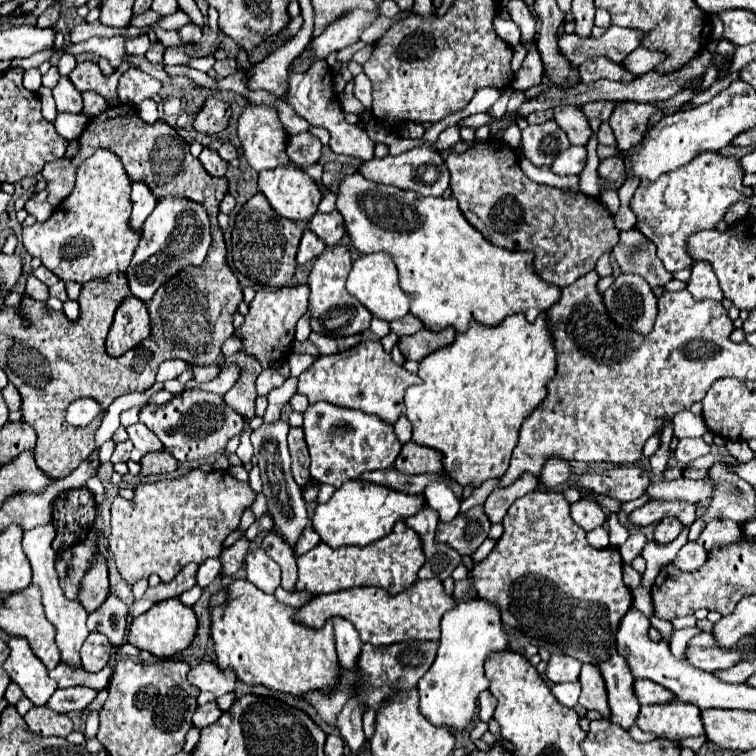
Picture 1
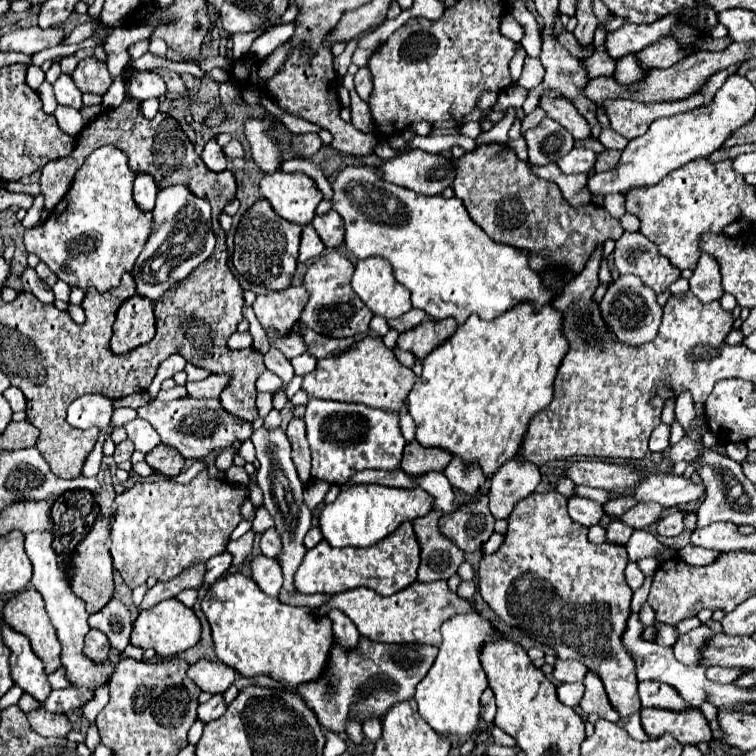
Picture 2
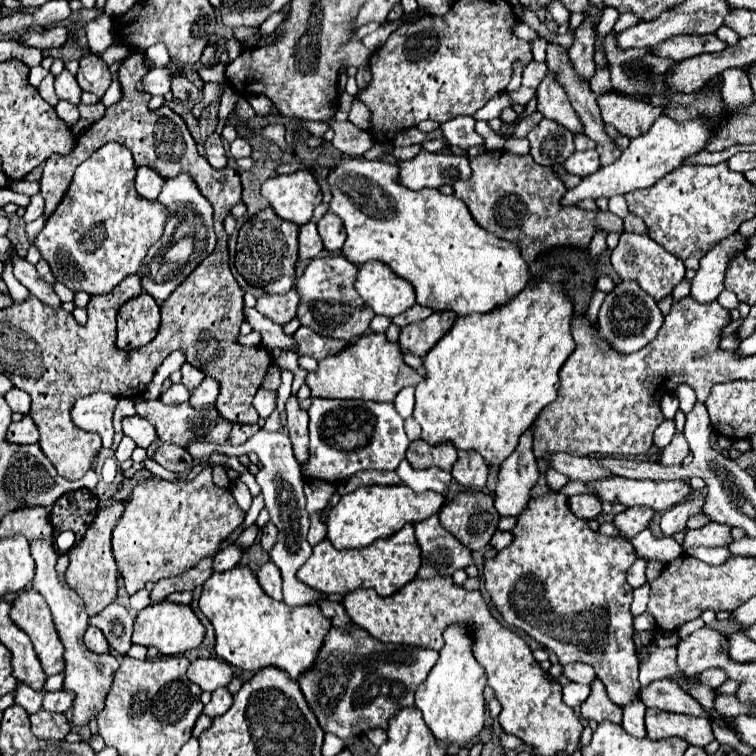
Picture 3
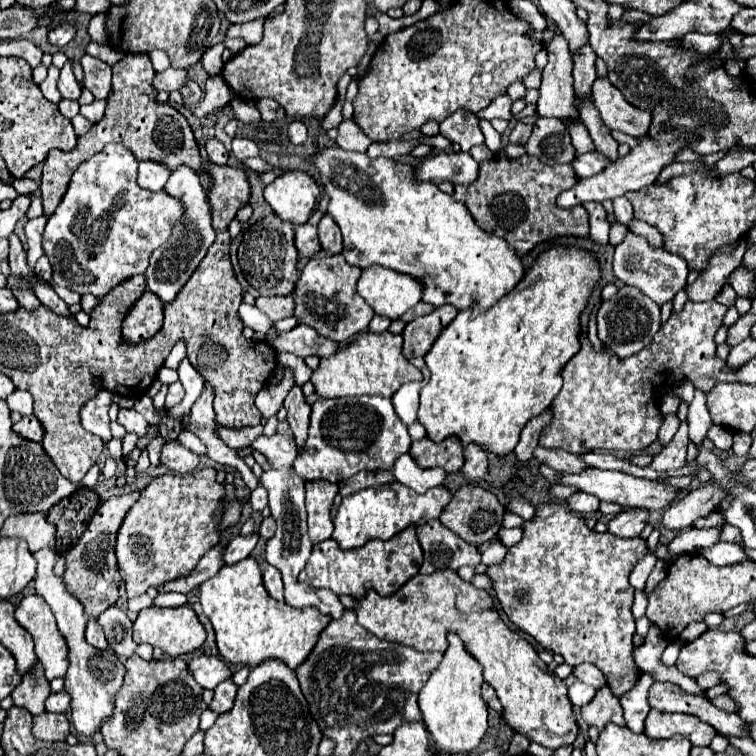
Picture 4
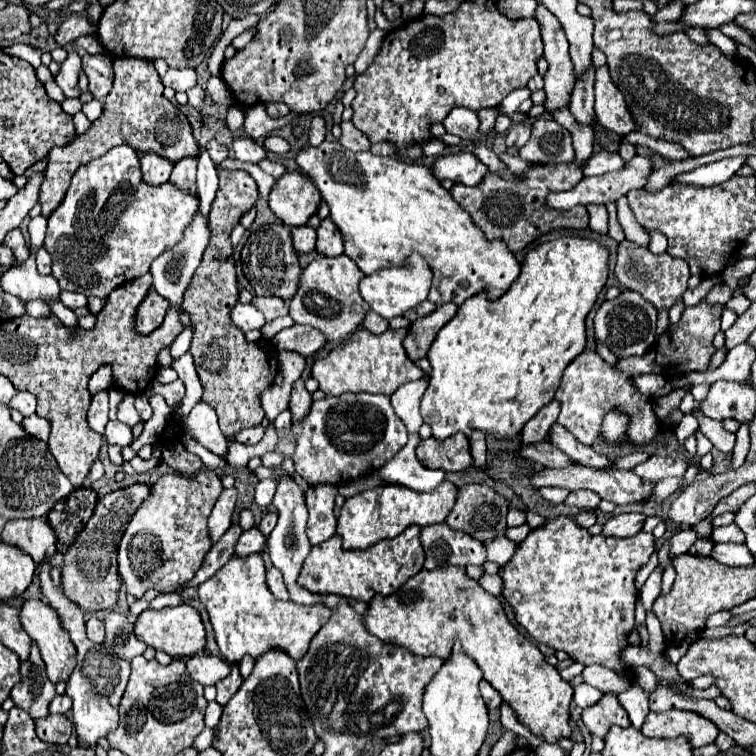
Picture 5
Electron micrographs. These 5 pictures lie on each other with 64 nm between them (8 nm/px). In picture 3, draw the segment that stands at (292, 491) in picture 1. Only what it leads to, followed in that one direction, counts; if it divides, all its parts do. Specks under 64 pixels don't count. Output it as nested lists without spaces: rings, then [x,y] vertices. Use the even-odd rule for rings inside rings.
[[[260,430],[244,444],[244,450],[254,450],[258,454],[258,458],[260,458],[260,464],[262,464],[260,472],[256,474],[256,480],[258,480],[258,484],[262,488],[264,502],[266,502],[266,508],[270,512],[270,520],[278,528],[278,540],[272,546],[272,552],[268,552],[268,556],[282,572],[284,602],[288,606],[306,606],[306,604],[316,602],[318,608],[322,610],[322,614],[332,620],[332,626],[348,626],[350,618],[348,618],[348,614],[346,614],[346,610],[344,610],[344,606],[340,602],[328,600],[326,594],[320,594],[314,588],[308,588],[308,584],[298,582],[298,578],[296,578],[296,572],[310,558],[312,546],[306,540],[310,522],[308,522],[308,512],[306,512],[306,502],[304,502],[304,476],[300,472],[298,460],[294,458],[290,436],[286,436],[282,432]]]

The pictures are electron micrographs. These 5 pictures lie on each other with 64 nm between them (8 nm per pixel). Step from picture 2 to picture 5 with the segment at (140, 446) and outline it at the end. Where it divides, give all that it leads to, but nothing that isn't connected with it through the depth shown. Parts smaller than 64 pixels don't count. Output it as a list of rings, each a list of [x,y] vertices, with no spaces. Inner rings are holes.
[[[124,394],[122,402],[118,404],[118,420],[128,426],[134,426],[140,422],[140,414],[134,408],[134,398],[136,398],[134,394]]]

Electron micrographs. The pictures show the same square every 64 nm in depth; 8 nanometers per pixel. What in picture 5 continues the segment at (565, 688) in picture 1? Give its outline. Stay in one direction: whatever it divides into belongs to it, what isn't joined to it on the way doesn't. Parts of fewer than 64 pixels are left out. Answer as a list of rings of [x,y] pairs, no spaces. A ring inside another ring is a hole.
[[[580,684],[574,688],[574,702],[580,708],[590,708],[592,704],[600,702],[602,696],[604,696],[604,692],[600,692],[598,688],[592,688],[590,684]]]

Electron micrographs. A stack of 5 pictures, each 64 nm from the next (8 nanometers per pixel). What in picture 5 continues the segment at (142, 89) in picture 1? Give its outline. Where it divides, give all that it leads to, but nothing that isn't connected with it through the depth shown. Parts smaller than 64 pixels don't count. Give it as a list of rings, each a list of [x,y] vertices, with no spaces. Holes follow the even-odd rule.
[[[184,68],[184,70],[168,70],[166,76],[162,78],[164,86],[174,88],[176,92],[188,92],[188,88],[194,88],[198,82],[196,70],[192,68]]]

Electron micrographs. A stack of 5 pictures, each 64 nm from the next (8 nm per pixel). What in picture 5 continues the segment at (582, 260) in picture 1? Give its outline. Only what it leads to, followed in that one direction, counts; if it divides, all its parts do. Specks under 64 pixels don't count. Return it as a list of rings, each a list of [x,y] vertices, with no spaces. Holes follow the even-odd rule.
[[[534,164],[528,172],[528,180],[508,182],[498,174],[488,174],[480,186],[464,186],[454,184],[450,194],[452,198],[472,216],[472,222],[484,232],[488,240],[504,240],[512,252],[520,252],[538,236],[556,230],[556,228],[586,228],[588,226],[588,210],[584,206],[576,206],[572,210],[552,210],[544,208],[544,200],[552,190],[570,190],[582,180],[580,166],[570,164]]]

